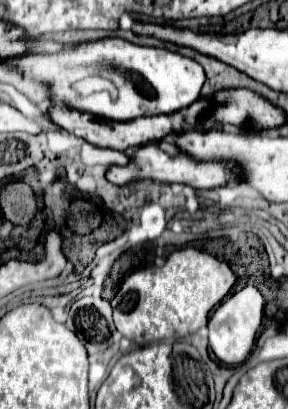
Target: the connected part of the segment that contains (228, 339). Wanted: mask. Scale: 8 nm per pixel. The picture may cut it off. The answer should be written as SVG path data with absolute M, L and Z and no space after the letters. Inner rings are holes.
M247 285L239 291L235 291L233 295L229 295L215 309L213 317L209 319L209 346L217 355L217 359L221 359L227 365L239 365L245 361L245 357L249 355L249 351L255 343L255 333L261 325L263 307L265 307L265 301L263 301L263 295L259 293L259 289L253 285Z

